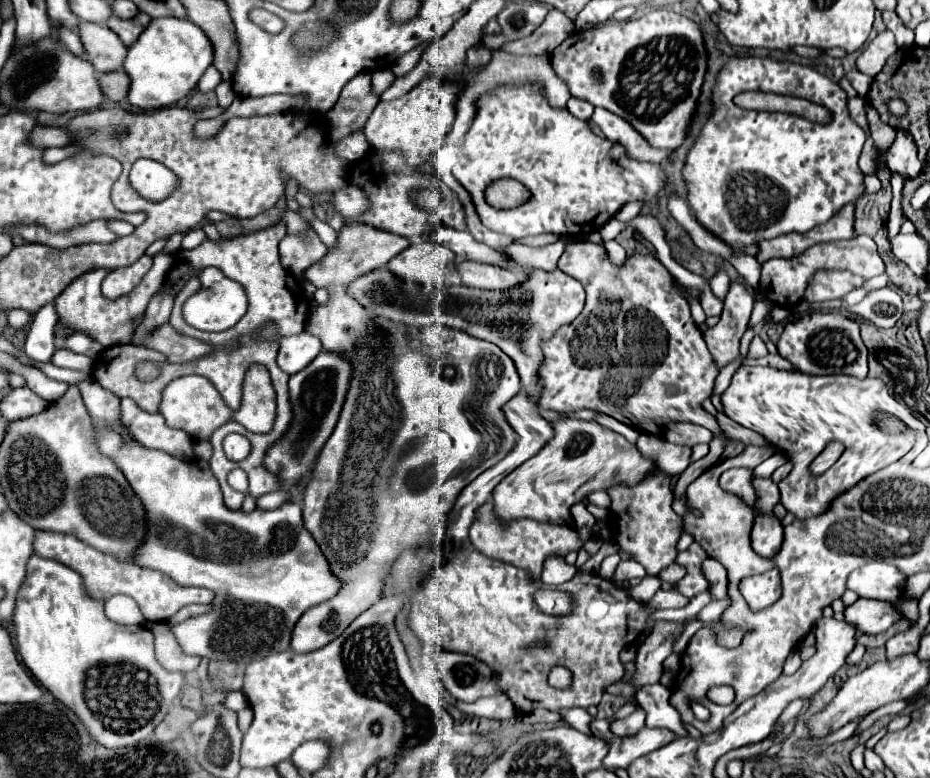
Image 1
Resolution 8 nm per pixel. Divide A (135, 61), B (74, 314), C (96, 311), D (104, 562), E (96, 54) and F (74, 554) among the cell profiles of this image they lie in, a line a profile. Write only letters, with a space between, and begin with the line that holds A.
A
B C
D F
E

